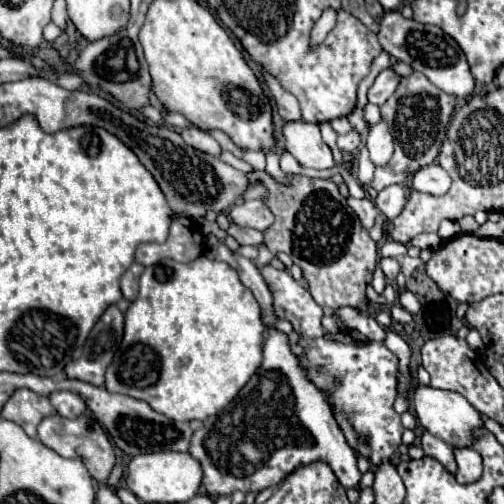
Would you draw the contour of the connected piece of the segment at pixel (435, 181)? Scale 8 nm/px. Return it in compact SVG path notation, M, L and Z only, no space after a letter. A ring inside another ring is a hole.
M436 163L422 167L418 173L414 173L412 185L416 191L424 191L428 195L444 195L450 189L450 175Z

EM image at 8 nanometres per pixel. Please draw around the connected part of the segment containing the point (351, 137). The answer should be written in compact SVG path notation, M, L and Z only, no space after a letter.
M354 129L348 131L348 133L344 133L344 135L338 135L338 139L336 139L336 145L338 145L338 149L340 149L342 153L352 153L352 151L356 151L356 149L360 147L360 143L362 143L362 137L360 137L360 133L356 133Z

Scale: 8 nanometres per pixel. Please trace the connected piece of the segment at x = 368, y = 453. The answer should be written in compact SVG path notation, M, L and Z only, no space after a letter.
M266 265L260 273L262 273L266 285L272 291L276 317L290 321L294 331L300 335L300 347L304 349L304 353L300 355L300 367L306 369L308 379L326 397L326 401L332 407L332 413L334 413L336 421L340 423L342 433L350 441L352 449L360 451L360 455L366 457L368 461L374 461L374 465L380 465L384 459L390 459L398 451L400 437L402 437L402 431L404 431L400 415L394 411L394 399L396 399L396 393L398 393L398 357L384 343L370 341L370 343L364 343L364 345L352 345L352 343L334 341L332 335L322 327L324 309L312 299L310 291L302 283L294 281L288 271L278 271L272 265Z

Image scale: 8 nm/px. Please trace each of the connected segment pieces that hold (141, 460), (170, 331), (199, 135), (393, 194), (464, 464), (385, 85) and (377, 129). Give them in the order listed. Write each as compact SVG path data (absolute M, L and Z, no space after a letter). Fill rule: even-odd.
M158 451L148 455L136 455L128 463L128 489L142 499L142 503L182 503L192 499L202 483L202 467L190 453Z
M200 255L200 259L196 259L192 263L178 263L172 259L164 259L158 265L146 267L140 277L140 293L126 311L126 329L124 329L124 339L120 343L120 351L116 353L112 365L106 371L106 389L110 393L122 393L122 395L130 395L134 399L146 401L154 411L160 411L162 415L168 415L170 419L176 419L176 421L192 421L192 419L204 421L210 415L224 409L260 367L260 363L262 363L262 331L264 331L264 325L262 325L260 305L256 303L252 291L248 291L248 287L244 287L240 283L236 271L232 267L228 267L228 263L212 261L206 255Z
M198 127L184 129L184 131L180 131L180 135L190 147L194 147L198 151L204 151L204 153L216 155L216 157L222 153L222 147L218 145L218 141L214 137L210 137L208 133L204 133L202 129L198 129Z
M390 185L386 187L384 191L378 193L376 197L376 207L384 213L386 217L386 225L400 215L400 211L404 209L404 203L406 203L406 191L402 185Z
M454 449L456 463L458 463L458 473L456 481L458 483L474 483L482 475L482 457L474 449Z
M392 67L384 69L384 71L376 77L372 89L368 91L370 103L376 103L376 105L386 103L386 101L396 93L396 87L398 87L398 85L400 85L400 75L398 75Z
M378 121L376 125L370 127L366 147L370 151L370 159L374 165L386 165L392 157L392 135L386 127L384 121Z

